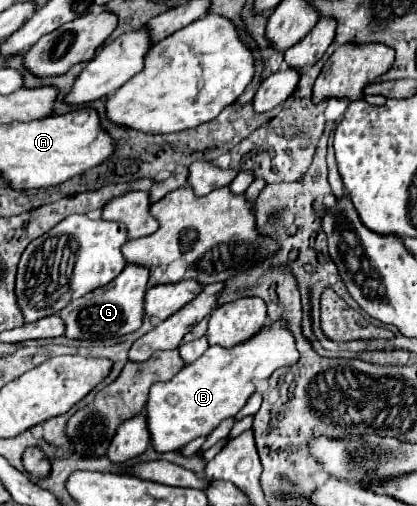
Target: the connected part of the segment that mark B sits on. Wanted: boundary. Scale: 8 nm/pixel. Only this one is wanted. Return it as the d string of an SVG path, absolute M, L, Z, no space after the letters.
M287 319L267 323L243 343L233 347L211 345L197 361L185 365L171 381L157 381L149 391L145 405L151 445L163 451L175 451L189 441L209 435L223 419L235 417L237 411L255 393L259 379L269 379L279 367L289 367L299 361L295 337L289 331Z

